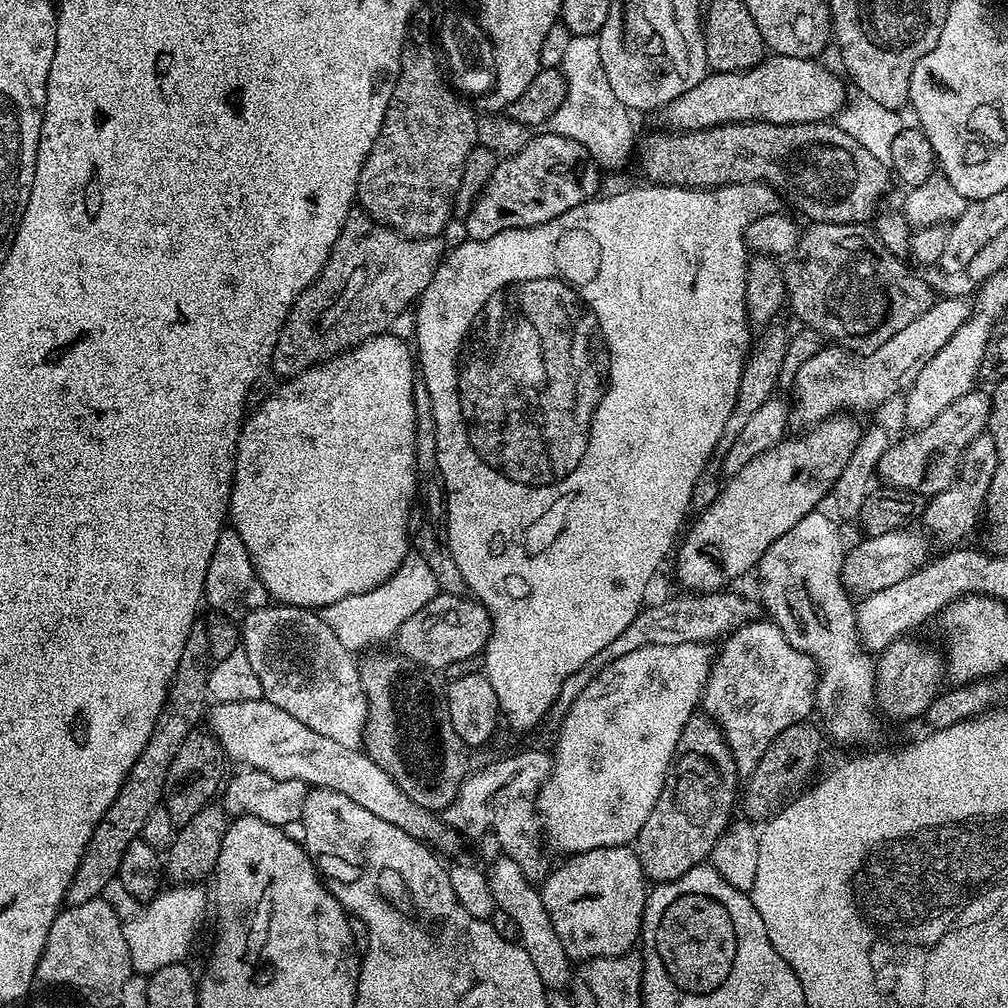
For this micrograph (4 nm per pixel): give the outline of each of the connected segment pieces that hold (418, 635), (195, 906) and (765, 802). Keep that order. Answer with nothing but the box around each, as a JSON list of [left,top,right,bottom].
[[394,592,492,670],[120,883,204,974],[742,722,821,822]]

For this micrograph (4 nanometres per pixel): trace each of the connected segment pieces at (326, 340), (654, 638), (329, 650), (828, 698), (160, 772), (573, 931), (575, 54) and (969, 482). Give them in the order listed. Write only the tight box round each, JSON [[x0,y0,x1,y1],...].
[[270,214,446,378],[548,590,760,725],[242,606,368,749],[758,510,876,744],[64,622,209,906],[540,846,646,962],[551,36,638,169],[922,434,995,541]]

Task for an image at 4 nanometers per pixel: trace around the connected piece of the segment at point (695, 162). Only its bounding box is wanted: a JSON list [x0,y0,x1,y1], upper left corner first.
[638,122,890,224]

